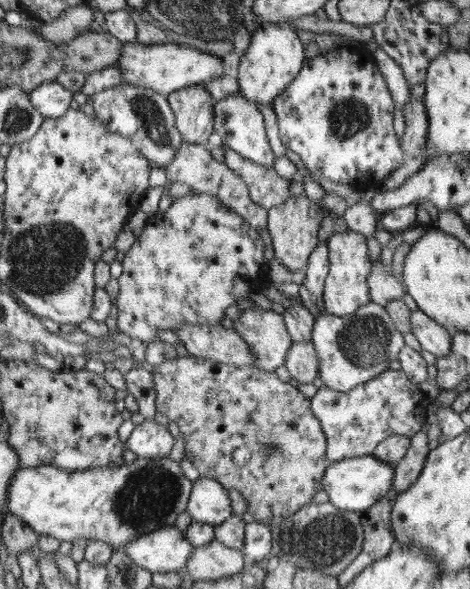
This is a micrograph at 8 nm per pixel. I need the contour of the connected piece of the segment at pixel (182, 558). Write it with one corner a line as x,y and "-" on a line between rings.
172,526
143,534
122,549
147,571
169,573
185,569
194,547
182,531

